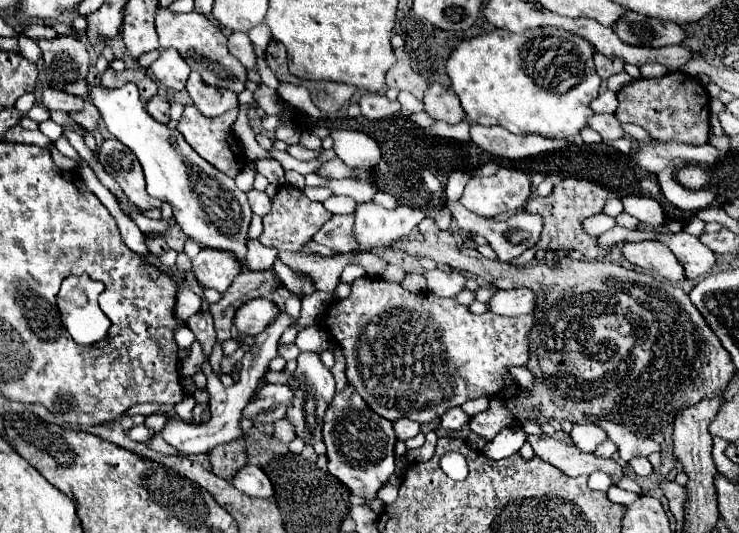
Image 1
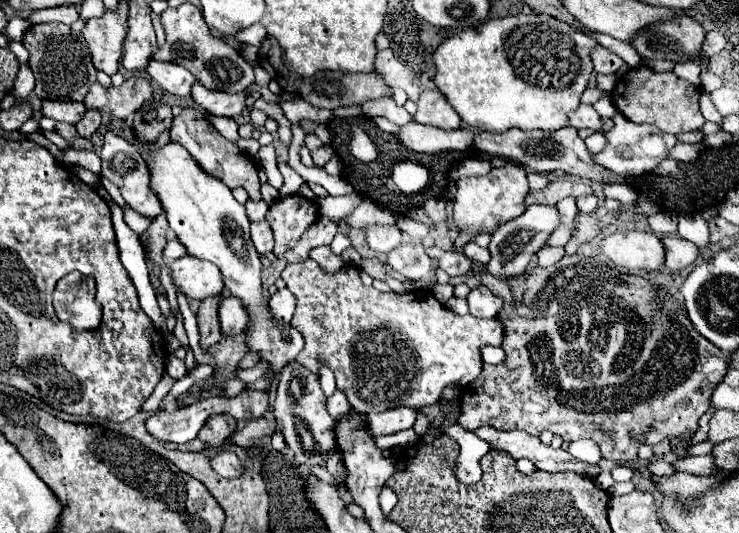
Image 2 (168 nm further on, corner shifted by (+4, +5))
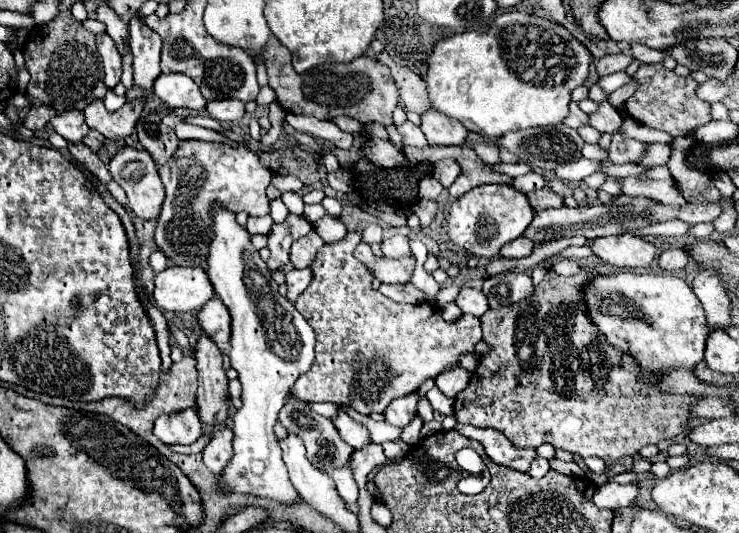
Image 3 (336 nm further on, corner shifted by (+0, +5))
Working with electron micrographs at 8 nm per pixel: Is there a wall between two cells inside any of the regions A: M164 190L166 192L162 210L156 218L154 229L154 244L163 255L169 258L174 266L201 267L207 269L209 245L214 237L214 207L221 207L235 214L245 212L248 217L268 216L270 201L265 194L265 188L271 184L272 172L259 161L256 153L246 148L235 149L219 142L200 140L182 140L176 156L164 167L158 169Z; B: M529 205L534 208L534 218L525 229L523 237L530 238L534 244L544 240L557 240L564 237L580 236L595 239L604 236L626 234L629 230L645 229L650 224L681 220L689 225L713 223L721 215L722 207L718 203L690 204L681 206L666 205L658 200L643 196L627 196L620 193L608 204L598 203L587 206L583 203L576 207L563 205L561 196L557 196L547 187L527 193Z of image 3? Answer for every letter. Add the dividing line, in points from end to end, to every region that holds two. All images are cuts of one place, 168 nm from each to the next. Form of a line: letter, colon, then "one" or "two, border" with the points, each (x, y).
A: one
B: two, border (562, 205), (548, 207), (534, 211)

